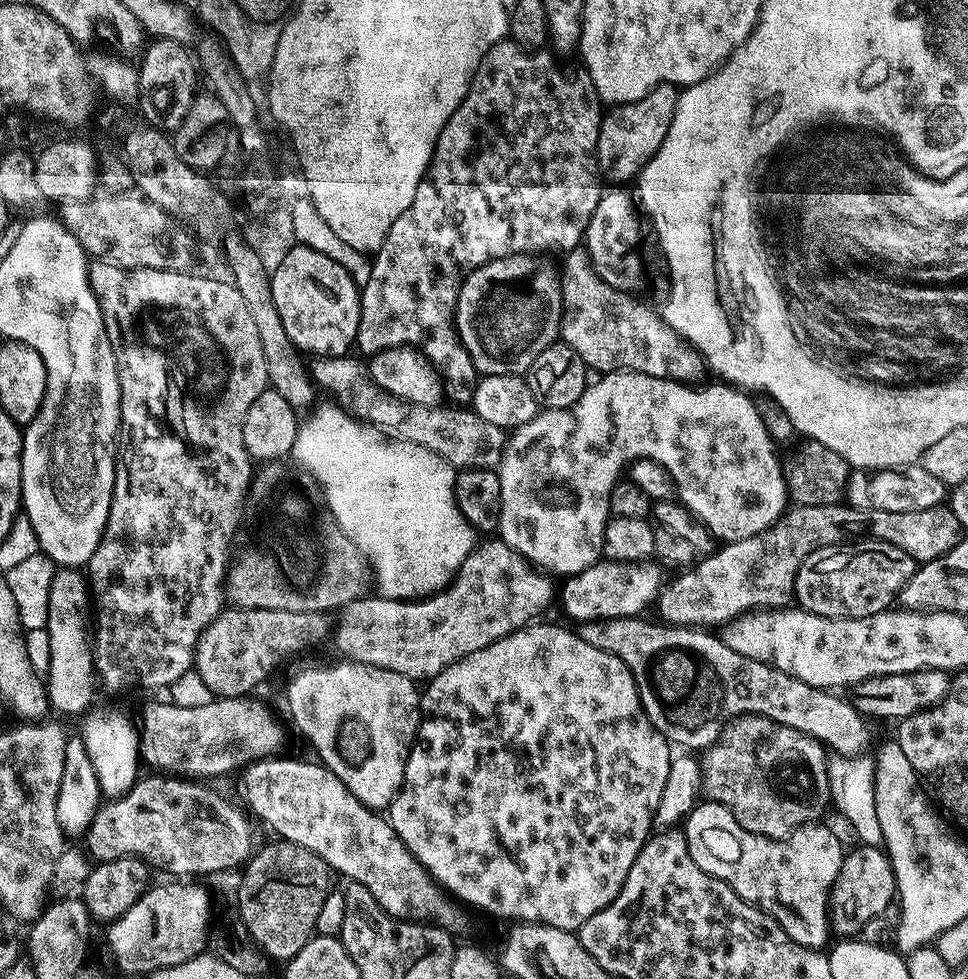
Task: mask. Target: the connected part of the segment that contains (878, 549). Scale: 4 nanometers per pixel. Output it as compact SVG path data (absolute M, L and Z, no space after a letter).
M860 538L855 542L832 544L829 548L814 550L801 562L794 600L799 607L826 618L866 618L889 611L917 567L917 561L910 554L890 542Z

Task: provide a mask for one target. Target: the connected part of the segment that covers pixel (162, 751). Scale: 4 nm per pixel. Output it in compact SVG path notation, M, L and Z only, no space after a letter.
M221 696L219 698L208 698L208 699L212 699L212 700L206 701L205 704L163 704L162 701L156 700L153 702L153 704L148 704L145 706L145 708L144 708L144 721L142 721L142 722L139 721L138 731L140 734L140 754L141 754L143 763L145 765L149 764L149 766L152 767L149 769L163 770L165 773L168 773L168 774L181 774L181 775L184 775L185 777L188 777L188 778L208 778L208 777L204 777L204 776L216 776L219 774L219 772L228 772L231 770L232 767L235 766L235 764L241 763L240 765L243 765L245 762L251 762L257 758L263 758L265 756L274 756L274 755L277 755L277 753L279 753L281 751L281 749L283 749L280 747L282 747L284 744L284 728L282 725L280 725L279 718L276 717L275 714L272 713L271 710L268 709L267 706L263 704L262 701L252 700L252 699L256 699L256 698L249 698L248 696Z

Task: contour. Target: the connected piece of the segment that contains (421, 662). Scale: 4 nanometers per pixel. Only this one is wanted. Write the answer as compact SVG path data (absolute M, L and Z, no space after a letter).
M485 540L488 540L485 544L484 541L477 543L466 562L462 562L462 566L456 571L456 576L441 592L418 600L391 600L379 594L371 594L365 600L350 601L338 612L330 644L344 655L345 661L368 664L382 670L394 670L394 674L402 674L413 682L424 682L446 670L446 666L466 658L466 654L474 654L474 650L482 650L504 636L509 636L511 632L517 632L524 625L533 623L539 617L536 615L551 600L553 603L553 577L538 570L536 565L515 552L504 540Z

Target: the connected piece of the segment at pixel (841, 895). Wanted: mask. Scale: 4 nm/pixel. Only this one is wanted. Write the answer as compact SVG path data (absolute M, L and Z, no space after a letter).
M856 846L845 855L838 878L828 895L828 923L837 937L852 938L874 917L881 917L887 903L896 896L896 879L888 854L880 846Z

